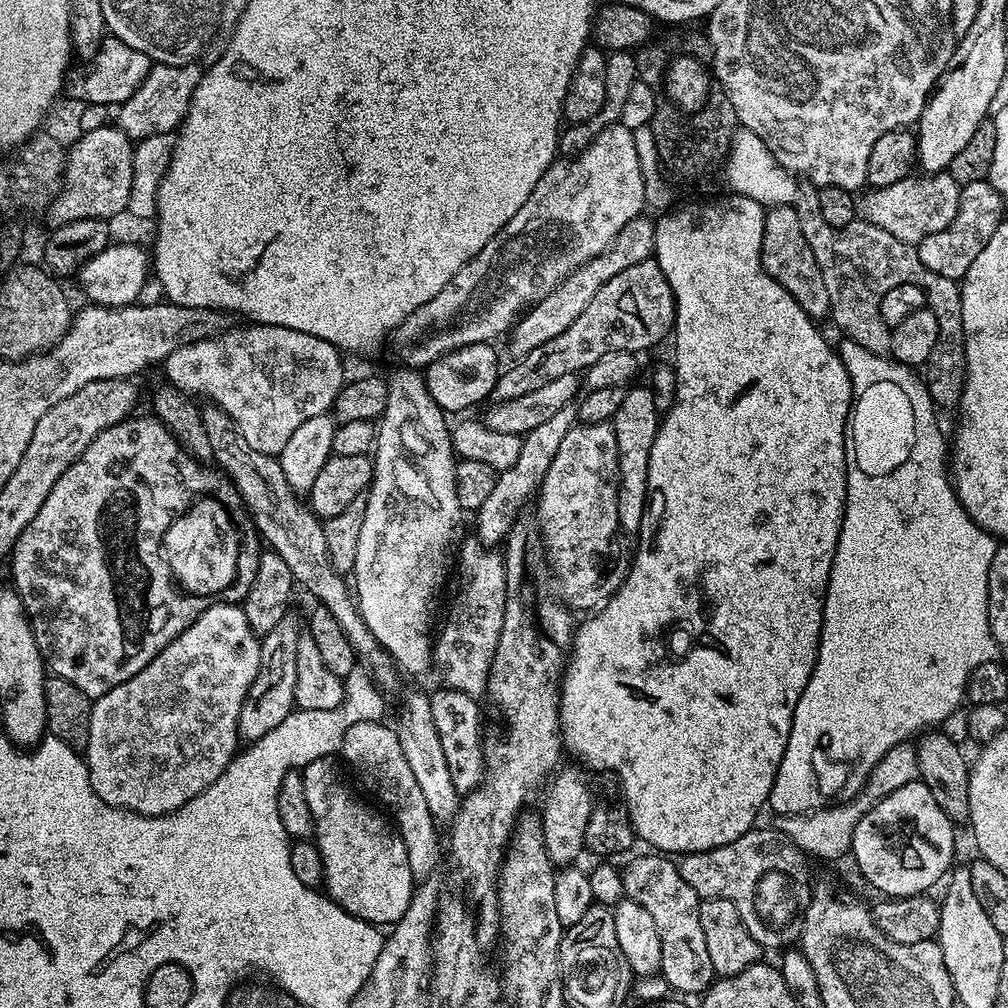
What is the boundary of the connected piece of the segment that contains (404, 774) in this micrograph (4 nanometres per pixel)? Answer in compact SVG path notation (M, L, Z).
M375 720L350 726L344 739L342 757L356 771L357 778L392 811L391 819L408 851L413 881L423 882L435 873L432 871L440 860L440 836L436 833L438 821L430 814L430 806L414 778L414 770L410 770L406 754L402 754L399 731L395 727L387 728L386 725Z

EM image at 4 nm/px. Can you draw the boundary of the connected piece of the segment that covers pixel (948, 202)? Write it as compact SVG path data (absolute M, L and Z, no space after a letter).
M913 174L894 186L872 188L868 196L869 225L884 228L902 242L919 245L921 241L946 230L958 214L962 185L947 174Z

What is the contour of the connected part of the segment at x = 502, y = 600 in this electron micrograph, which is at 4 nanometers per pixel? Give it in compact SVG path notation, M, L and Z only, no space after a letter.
M465 539L458 548L460 585L448 608L444 629L439 629L434 640L434 664L444 671L443 683L447 687L480 698L488 687L494 654L502 644L510 593L503 555L483 540L471 539Z

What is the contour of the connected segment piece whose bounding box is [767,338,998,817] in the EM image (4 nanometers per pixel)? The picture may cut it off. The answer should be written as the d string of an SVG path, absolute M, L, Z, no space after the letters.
M844 338L841 341L838 351L850 374L854 393L850 413L851 459L847 461L848 500L844 503L844 525L840 531L828 579L828 589L824 595L824 617L816 665L810 682L806 682L806 690L802 690L802 698L798 698L798 706L794 706L788 745L782 754L782 762L776 771L776 781L768 795L767 807L773 808L777 817L802 816L816 812L819 808L852 800L864 788L874 766L882 762L882 754L894 750L894 746L919 737L925 730L943 725L940 723L950 719L955 714L956 707L960 703L965 703L968 679L974 666L982 666L982 662L990 662L998 656L996 640L992 637L988 621L990 566L994 562L998 540L970 518L970 514L956 497L956 489L950 479L950 448L947 443L944 445L944 432L936 421L938 409L928 393L928 385L921 377L919 380L912 373L915 371L909 365L899 363L888 356L874 354L866 350L866 346L858 346L858 342L850 339Z

